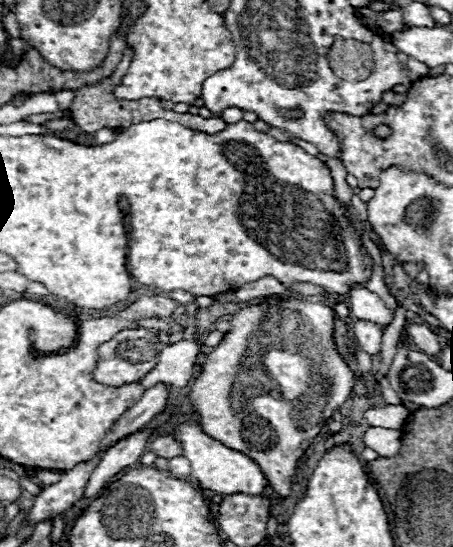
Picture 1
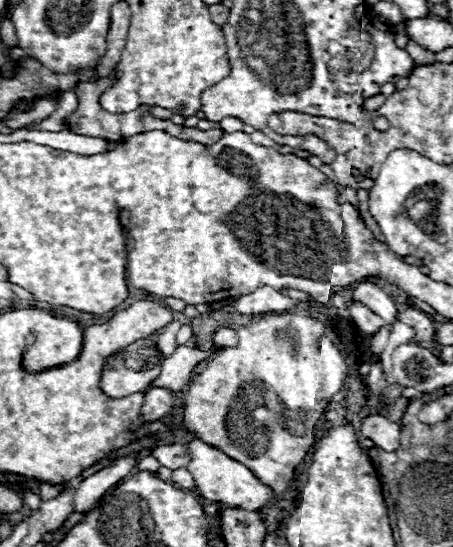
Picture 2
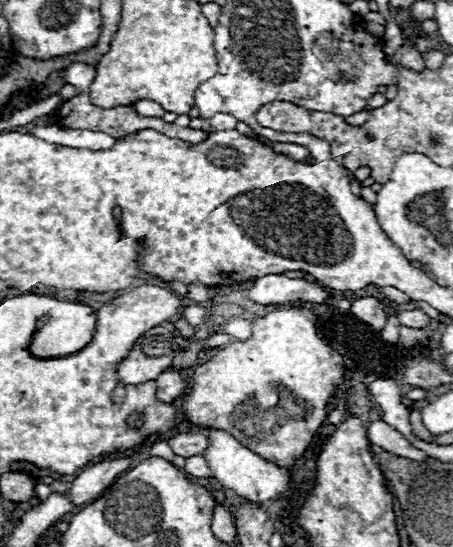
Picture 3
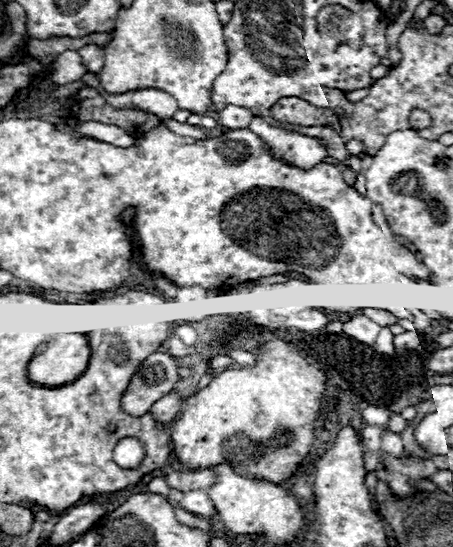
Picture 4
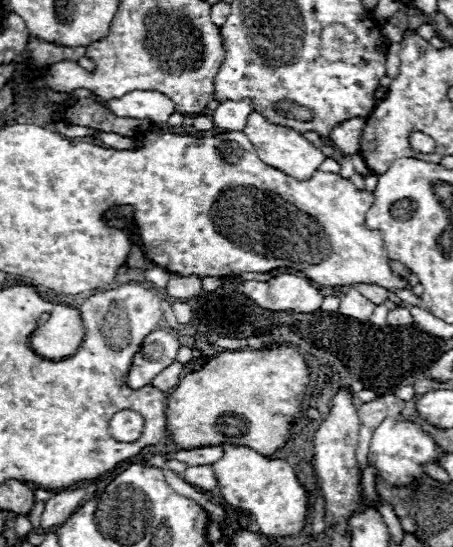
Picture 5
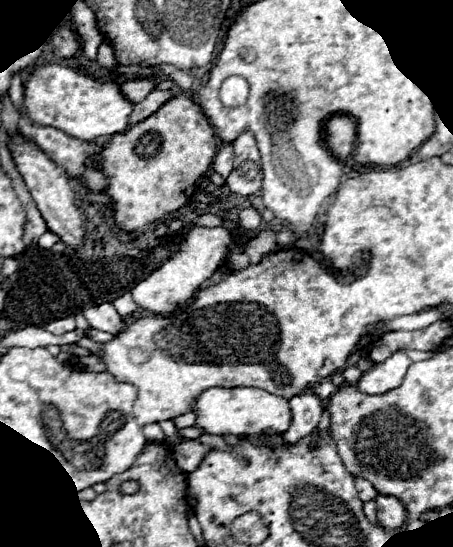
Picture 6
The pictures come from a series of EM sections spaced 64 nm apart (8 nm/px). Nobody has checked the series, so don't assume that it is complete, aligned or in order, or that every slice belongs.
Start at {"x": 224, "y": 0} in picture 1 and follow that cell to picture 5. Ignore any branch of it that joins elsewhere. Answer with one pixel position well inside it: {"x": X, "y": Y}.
{"x": 220, "y": 11}

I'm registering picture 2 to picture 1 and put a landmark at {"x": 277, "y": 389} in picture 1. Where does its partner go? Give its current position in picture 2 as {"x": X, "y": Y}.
{"x": 276, "y": 398}

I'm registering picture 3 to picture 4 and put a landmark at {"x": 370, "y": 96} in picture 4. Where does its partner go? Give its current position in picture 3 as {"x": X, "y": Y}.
{"x": 364, "y": 124}

